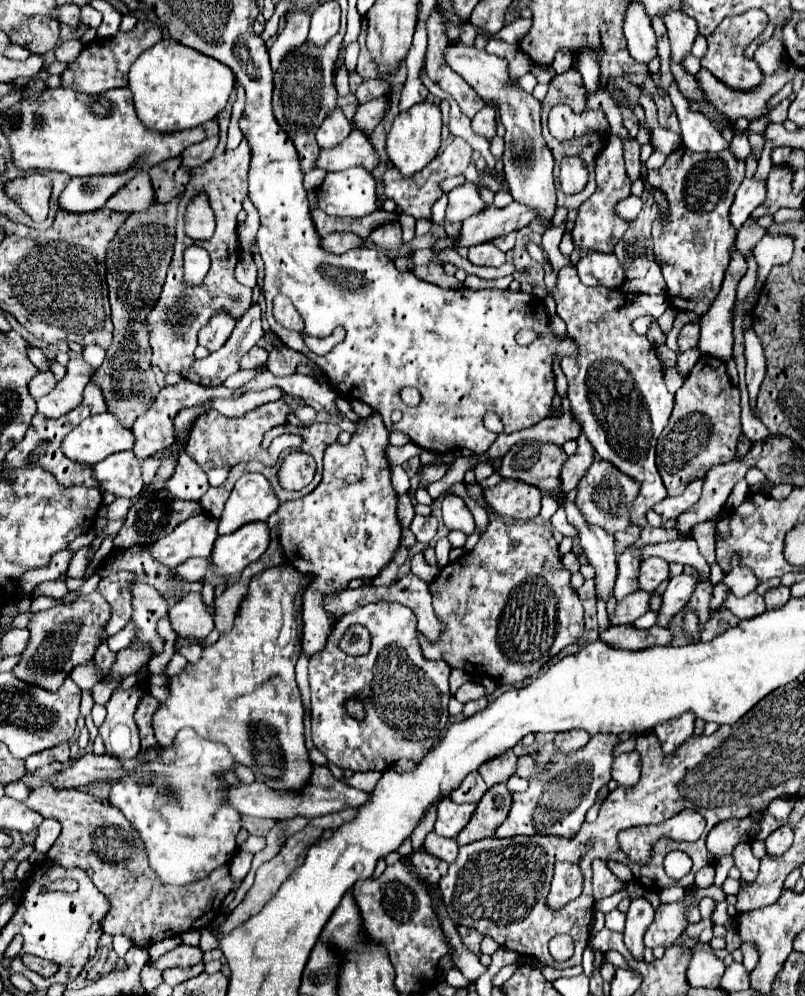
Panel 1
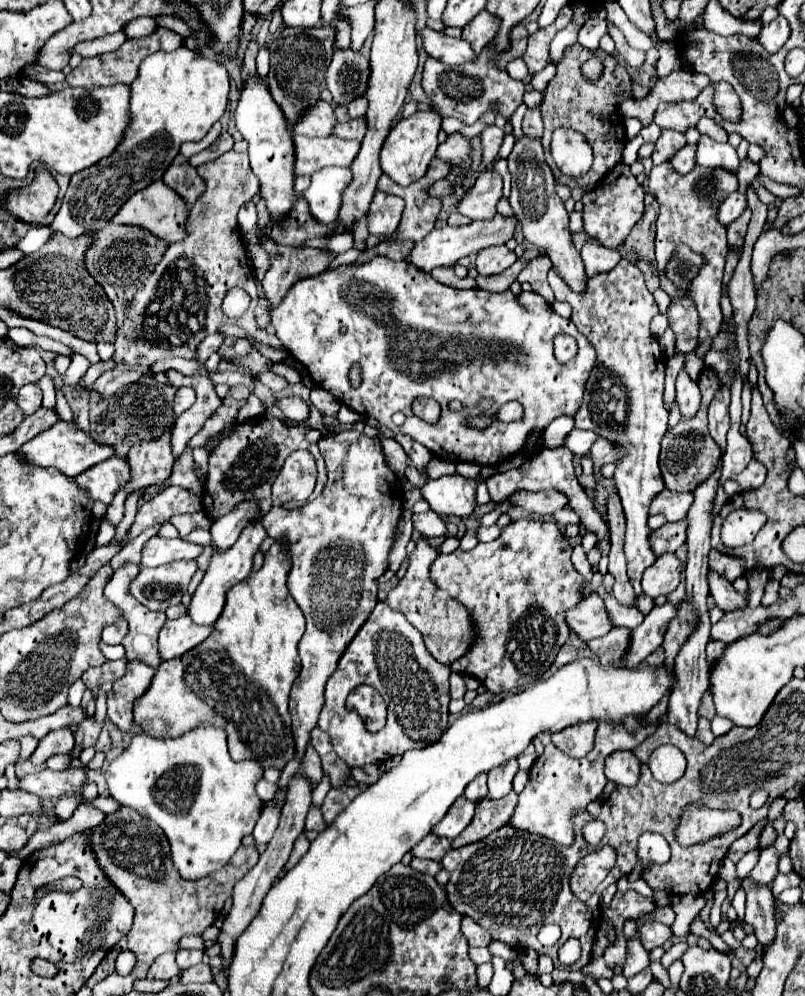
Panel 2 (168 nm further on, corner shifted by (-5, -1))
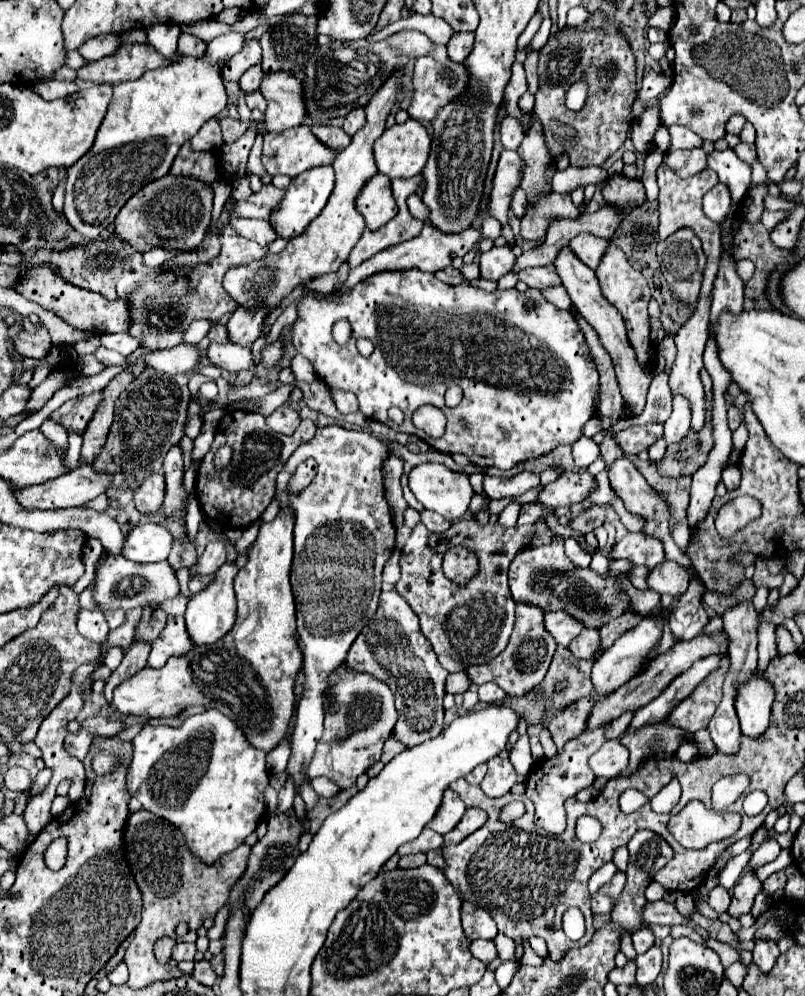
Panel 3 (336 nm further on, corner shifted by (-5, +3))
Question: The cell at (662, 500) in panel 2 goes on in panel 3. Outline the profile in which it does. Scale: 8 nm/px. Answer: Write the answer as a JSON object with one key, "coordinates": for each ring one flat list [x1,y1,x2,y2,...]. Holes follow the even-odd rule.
{"coordinates":[[625,456,617,458,617,460,611,464,611,468,609,468,609,482,611,482,611,488,615,490,615,494,625,502,625,508,627,508,629,512,635,512,635,514,647,518,647,526,643,528,643,532,649,532,649,534,657,536,657,538,663,542,663,546,665,546,665,556,667,556,669,560,679,562,685,570,693,572,691,560,689,560,687,556,683,556,683,552,677,548,677,544,675,544,673,538,671,538,671,532,669,532,671,506,669,506,669,502,667,502,667,498,665,498,663,494,659,494,657,490,653,490,653,488,649,486,649,482,643,478,643,474,641,474,641,472,631,464,631,460,627,460]]}

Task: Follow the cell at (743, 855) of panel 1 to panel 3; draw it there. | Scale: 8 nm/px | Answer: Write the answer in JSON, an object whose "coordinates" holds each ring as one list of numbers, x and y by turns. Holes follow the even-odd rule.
{"coordinates":[[755,940,755,948,753,948,753,962,767,974,779,956,779,948,777,942,773,940]]}

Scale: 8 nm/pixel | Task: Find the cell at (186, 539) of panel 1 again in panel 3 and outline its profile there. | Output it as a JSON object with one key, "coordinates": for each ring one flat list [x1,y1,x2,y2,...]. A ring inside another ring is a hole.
{"coordinates":[[139,524,127,534,123,556,133,562,157,562,167,560,173,546,173,536,161,524]]}

